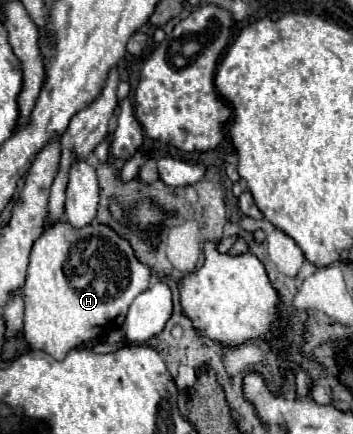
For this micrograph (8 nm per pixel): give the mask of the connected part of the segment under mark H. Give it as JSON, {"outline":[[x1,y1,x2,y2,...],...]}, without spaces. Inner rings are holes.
{"outline":[[60,222,44,230,44,234,36,240,30,254,26,284,22,290,26,306,24,338,32,348,42,350,56,360,62,360,70,350,78,348,86,340,94,340,110,330,120,328,124,324,128,306,148,286,150,268,136,260,132,246,126,240,122,240,114,230,102,224,72,228,68,222]]}

